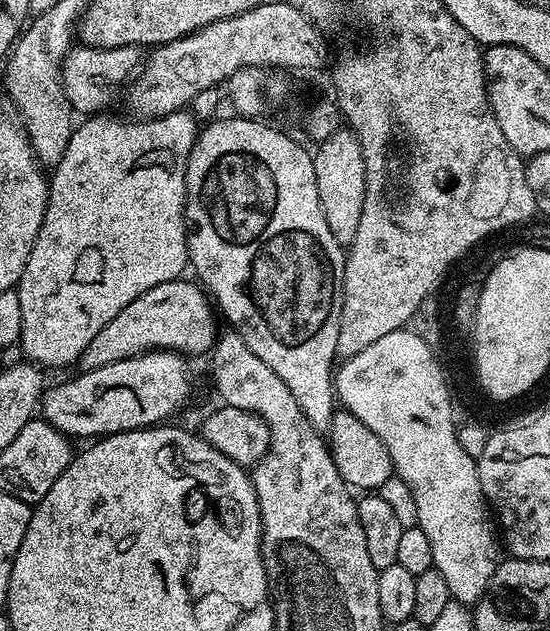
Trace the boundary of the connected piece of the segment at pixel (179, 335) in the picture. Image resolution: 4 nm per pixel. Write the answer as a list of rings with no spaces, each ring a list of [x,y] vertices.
[[[185,278],[169,279],[148,289],[148,293],[132,301],[128,309],[120,309],[120,313],[116,313],[116,317],[112,317],[96,337],[92,337],[88,349],[84,349],[78,358],[77,370],[95,371],[112,361],[124,361],[145,351],[177,351],[183,357],[205,356],[213,352],[214,341],[220,334],[215,308],[207,292],[197,282],[186,282]]]

